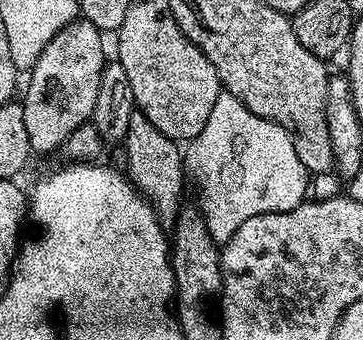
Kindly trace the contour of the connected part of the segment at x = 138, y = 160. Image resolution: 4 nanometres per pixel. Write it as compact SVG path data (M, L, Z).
M132 112L127 136L121 146L122 149L127 149L125 170L131 185L150 202L162 226L174 227L181 213L179 197L183 194L183 178L185 179L185 154L180 143L165 136L165 132L157 132L157 128L153 128L153 124L149 124L143 114Z

